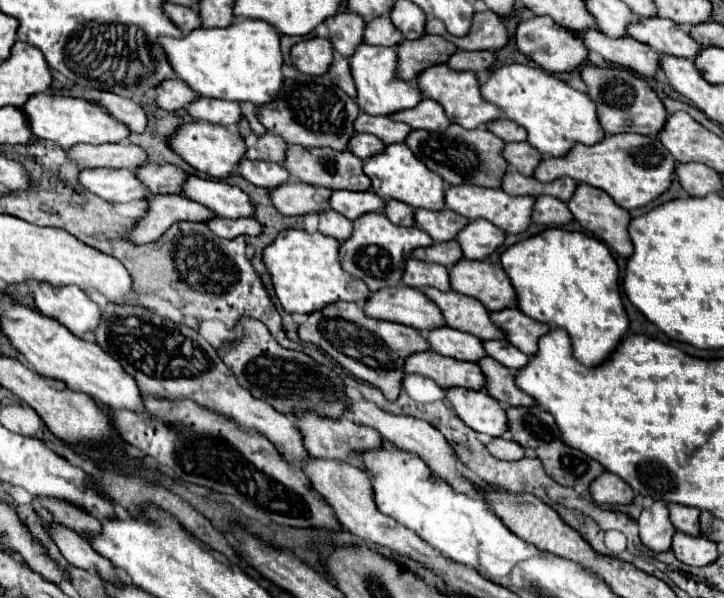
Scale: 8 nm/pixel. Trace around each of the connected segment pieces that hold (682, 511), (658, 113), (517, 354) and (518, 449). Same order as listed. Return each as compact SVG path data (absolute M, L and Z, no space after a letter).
M668 505L668 507L670 507L670 521L678 531L692 537L700 535L700 509L682 505Z
M582 67L582 79L588 85L588 95L598 107L598 119L606 135L618 133L640 133L640 135L658 135L666 125L666 109L658 95L648 87L642 77L636 77L632 71L620 67Z
M506 339L502 341L484 341L484 349L490 357L494 357L496 361L500 361L502 365L510 367L510 369L522 369L528 363L528 355L524 355L522 351L518 351L512 343L508 343Z
M498 437L486 447L494 457L498 457L502 461L518 461L524 457L524 447L512 439L508 439L508 437Z

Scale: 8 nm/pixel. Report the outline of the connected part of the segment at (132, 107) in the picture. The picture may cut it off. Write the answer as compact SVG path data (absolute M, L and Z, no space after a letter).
M102 91L102 99L100 99L100 105L110 113L114 115L118 121L126 121L126 125L136 131L136 133L144 133L146 127L148 127L148 117L146 117L146 111L142 109L140 103L134 103L130 99L124 99L120 95L114 95L114 93L104 93Z

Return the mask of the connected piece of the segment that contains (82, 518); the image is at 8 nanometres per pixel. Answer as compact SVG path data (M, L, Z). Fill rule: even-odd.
M34 497L32 507L42 519L62 523L62 525L78 531L80 535L100 531L98 517L88 513L88 511L82 511L82 507L78 507L78 505L64 503L60 499L38 499L38 497Z

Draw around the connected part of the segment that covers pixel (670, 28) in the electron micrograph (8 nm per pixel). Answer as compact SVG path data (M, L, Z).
M660 17L642 19L642 23L634 23L634 27L630 27L630 37L652 47L654 51L658 51L658 55L694 59L702 51L702 45L698 45L690 37L688 27L670 23L670 19Z

